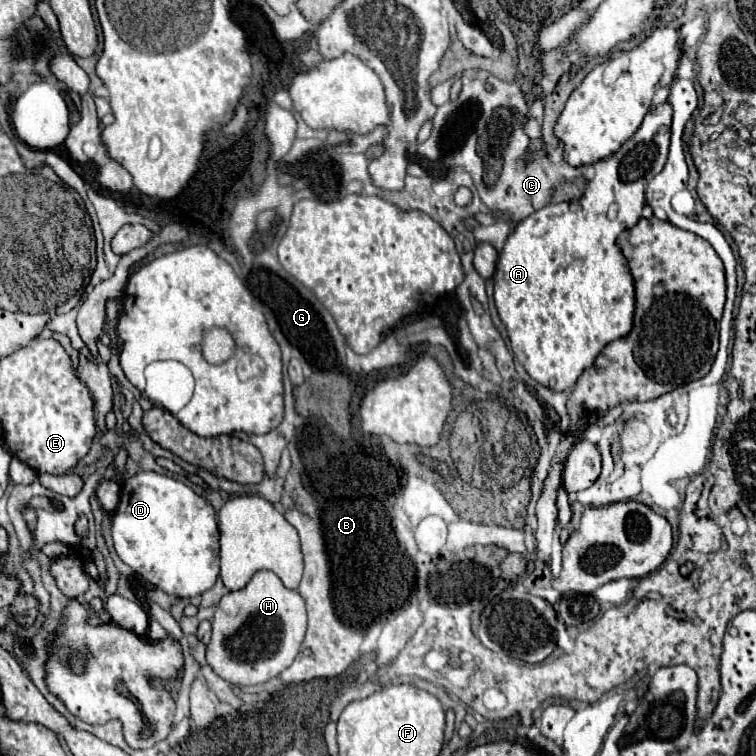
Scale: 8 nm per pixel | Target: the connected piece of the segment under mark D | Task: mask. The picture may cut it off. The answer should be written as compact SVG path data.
M137 472L135 476L127 478L121 486L121 500L119 500L119 506L113 514L113 522L111 522L111 536L113 536L113 544L115 544L115 552L117 556L129 566L133 568L135 574L139 574L145 582L153 584L155 588L171 594L171 596L179 596L179 598L193 598L193 596L199 596L203 594L205 590L213 588L217 576L219 576L219 542L215 540L219 536L219 524L217 524L217 514L215 514L215 508L209 504L209 500L201 498L199 494L195 494L187 484L175 480L175 478L169 478L165 474L157 474L157 472Z

